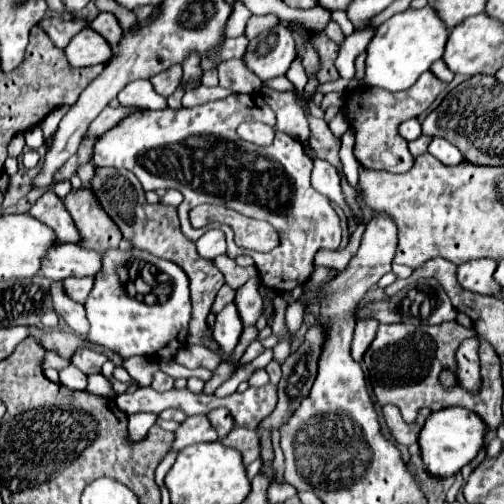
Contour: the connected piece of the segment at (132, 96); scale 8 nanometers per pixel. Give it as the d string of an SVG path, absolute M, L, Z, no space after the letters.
M148 79L128 83L118 93L118 101L120 101L120 105L138 105L138 107L146 107L146 109L164 109L164 107L168 107L166 97L158 95L154 85Z

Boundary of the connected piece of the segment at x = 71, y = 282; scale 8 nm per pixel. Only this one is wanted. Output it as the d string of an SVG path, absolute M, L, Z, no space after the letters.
M68 277L64 281L64 291L68 293L70 299L74 299L76 303L82 303L84 305L84 299L90 295L92 291L92 283L94 279L92 277L86 277L86 279L78 279L78 277Z

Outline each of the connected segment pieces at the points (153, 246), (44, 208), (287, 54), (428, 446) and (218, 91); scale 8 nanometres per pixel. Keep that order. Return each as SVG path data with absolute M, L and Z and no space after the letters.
M98 167L90 181L90 189L96 195L100 207L120 227L124 239L128 239L134 249L148 251L162 259L172 259L176 265L184 269L184 273L190 279L190 295L192 295L192 321L188 331L188 343L206 345L208 349L220 353L222 361L226 361L228 355L218 349L214 339L208 335L208 327L206 327L206 317L210 313L210 307L214 303L218 289L224 285L224 277L220 275L216 265L208 259L202 259L196 251L196 245L182 235L180 223L178 223L178 207L164 205L164 203L150 205L144 197L144 189L140 187L140 181L136 179L136 175L132 175L130 171L118 171L116 167Z
M46 191L30 209L30 215L56 231L58 239L64 243L76 243L78 231L72 217L68 215L62 199L54 191Z
M284 27L264 31L260 33L260 37L250 41L242 59L244 65L262 81L282 77L296 59L294 37Z
M448 407L448 409L440 409L440 411L430 413L430 417L426 419L426 423L418 435L424 471L432 477L454 475L466 463L470 463L476 457L476 453L484 447L486 431L488 429L486 429L484 421L476 413L466 411L464 407Z
M196 87L196 89L190 89L186 91L184 99L182 99L182 105L184 107L196 107L196 105L204 105L204 103L210 103L210 101L218 101L218 99L226 99L228 95L232 95L230 89L224 89L224 87Z

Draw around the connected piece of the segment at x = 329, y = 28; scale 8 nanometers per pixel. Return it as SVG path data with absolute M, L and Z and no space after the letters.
M330 21L328 25L326 25L326 29L324 29L324 33L336 43L336 45L342 45L344 43L344 39L346 39L346 35L342 33L342 29L338 27L338 23L334 23L334 21Z

